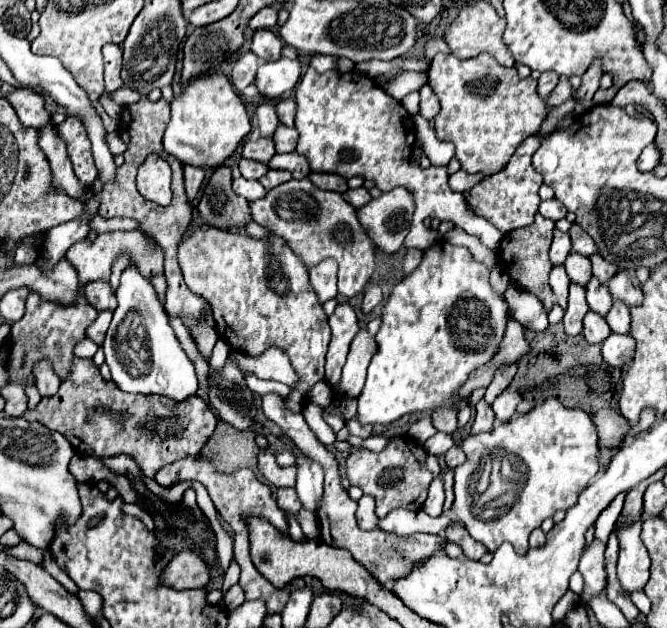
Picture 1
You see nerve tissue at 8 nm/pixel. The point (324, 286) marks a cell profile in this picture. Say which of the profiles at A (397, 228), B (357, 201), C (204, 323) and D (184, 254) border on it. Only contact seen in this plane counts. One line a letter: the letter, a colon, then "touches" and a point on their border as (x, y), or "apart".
A: apart
B: apart
C: apart
D: touches (313, 287)

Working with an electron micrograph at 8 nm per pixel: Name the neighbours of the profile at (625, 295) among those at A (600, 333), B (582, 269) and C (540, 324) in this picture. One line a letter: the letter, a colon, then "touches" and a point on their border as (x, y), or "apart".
A: apart
B: apart
C: apart

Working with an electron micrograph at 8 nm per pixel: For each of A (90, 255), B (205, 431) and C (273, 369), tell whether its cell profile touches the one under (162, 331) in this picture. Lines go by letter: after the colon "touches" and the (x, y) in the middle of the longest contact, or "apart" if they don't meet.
A: touches (142, 272)
B: touches (150, 394)
C: apart

